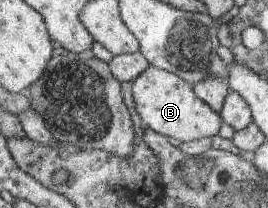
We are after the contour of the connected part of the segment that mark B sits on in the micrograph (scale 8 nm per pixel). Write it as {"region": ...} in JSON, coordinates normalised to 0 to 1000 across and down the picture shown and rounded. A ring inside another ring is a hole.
{"region":[[[563,317],[493,413],[496,490],[537,606],[675,683],[821,649],[836,606],[817,538],[735,466],[728,428],[646,346]]]}

